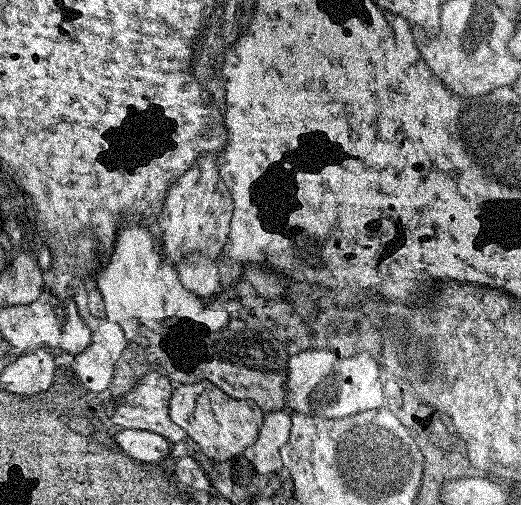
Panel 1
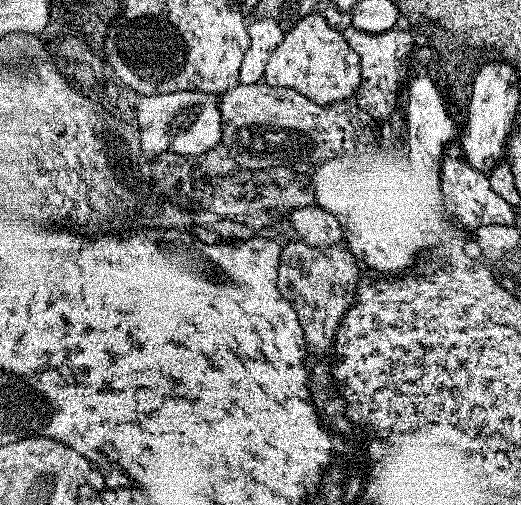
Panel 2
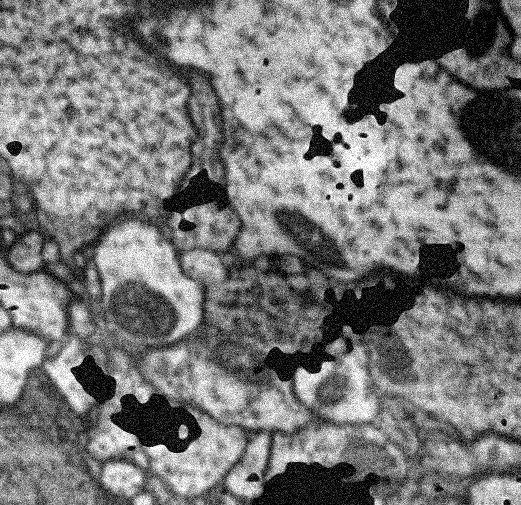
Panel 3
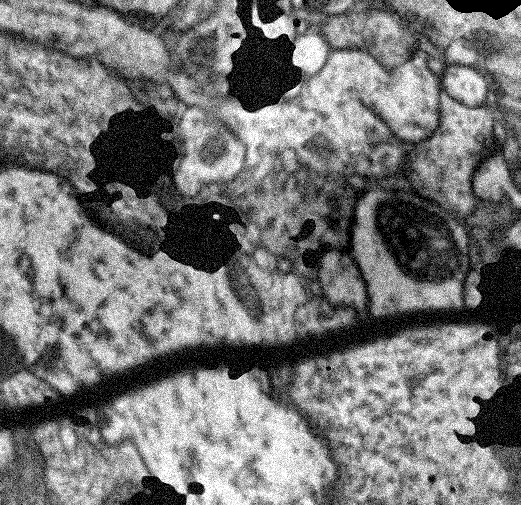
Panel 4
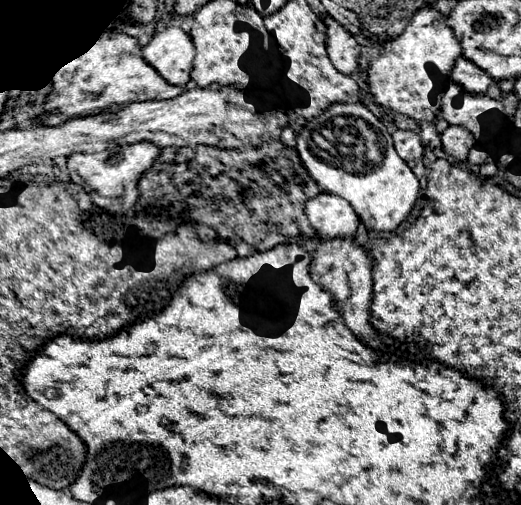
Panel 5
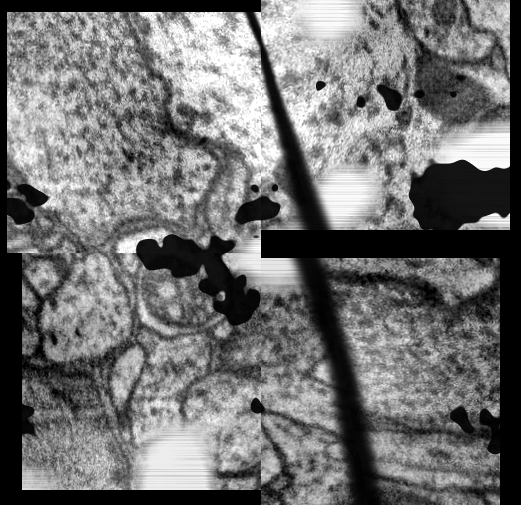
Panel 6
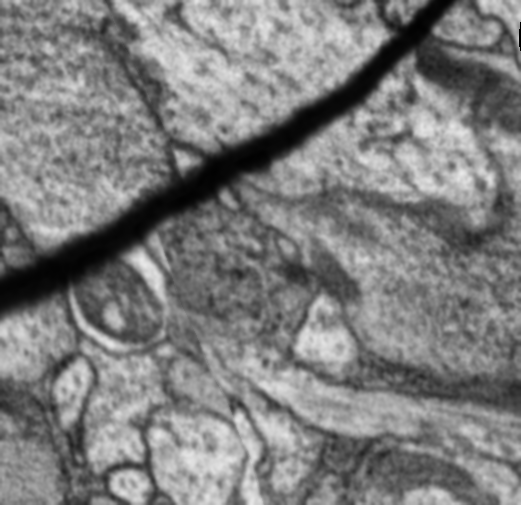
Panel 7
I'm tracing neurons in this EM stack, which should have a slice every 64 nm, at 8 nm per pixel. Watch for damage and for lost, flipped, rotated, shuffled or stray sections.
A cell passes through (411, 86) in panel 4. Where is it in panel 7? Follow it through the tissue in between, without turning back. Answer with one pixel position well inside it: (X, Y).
(197, 460)

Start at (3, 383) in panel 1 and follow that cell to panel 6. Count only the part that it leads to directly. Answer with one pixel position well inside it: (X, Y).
(89, 315)

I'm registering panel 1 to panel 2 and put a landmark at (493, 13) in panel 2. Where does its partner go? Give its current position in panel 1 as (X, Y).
(20, 427)

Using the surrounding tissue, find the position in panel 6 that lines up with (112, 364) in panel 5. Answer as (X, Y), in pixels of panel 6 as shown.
(411, 223)

